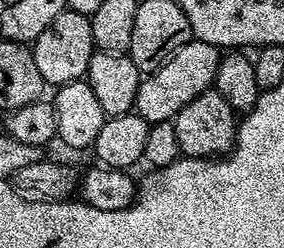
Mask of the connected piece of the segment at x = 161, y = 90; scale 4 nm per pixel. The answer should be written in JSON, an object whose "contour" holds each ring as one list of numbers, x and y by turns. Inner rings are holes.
{"contour":[[186,42,161,68,150,71,140,81,137,88,137,100,135,101,134,113,140,114,149,124,157,122,170,122,201,92,212,89,215,85,215,73,219,68,220,51,213,44,204,42]]}

